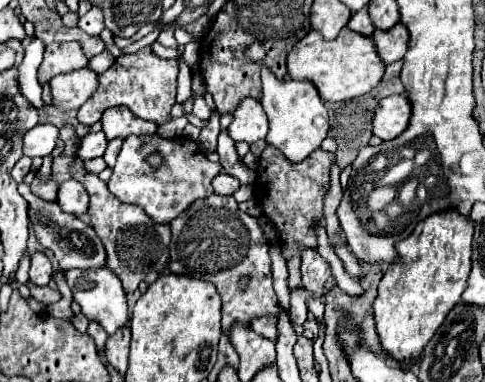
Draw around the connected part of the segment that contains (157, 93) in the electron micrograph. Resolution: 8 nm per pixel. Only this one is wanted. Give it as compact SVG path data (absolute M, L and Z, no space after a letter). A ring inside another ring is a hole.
M150 47L140 49L132 55L120 55L110 69L100 75L100 85L94 95L78 109L78 121L86 127L96 123L102 117L102 111L108 107L124 105L136 117L148 119L154 123L164 123L170 119L170 109L176 103L176 77L178 63L174 59L158 59Z

